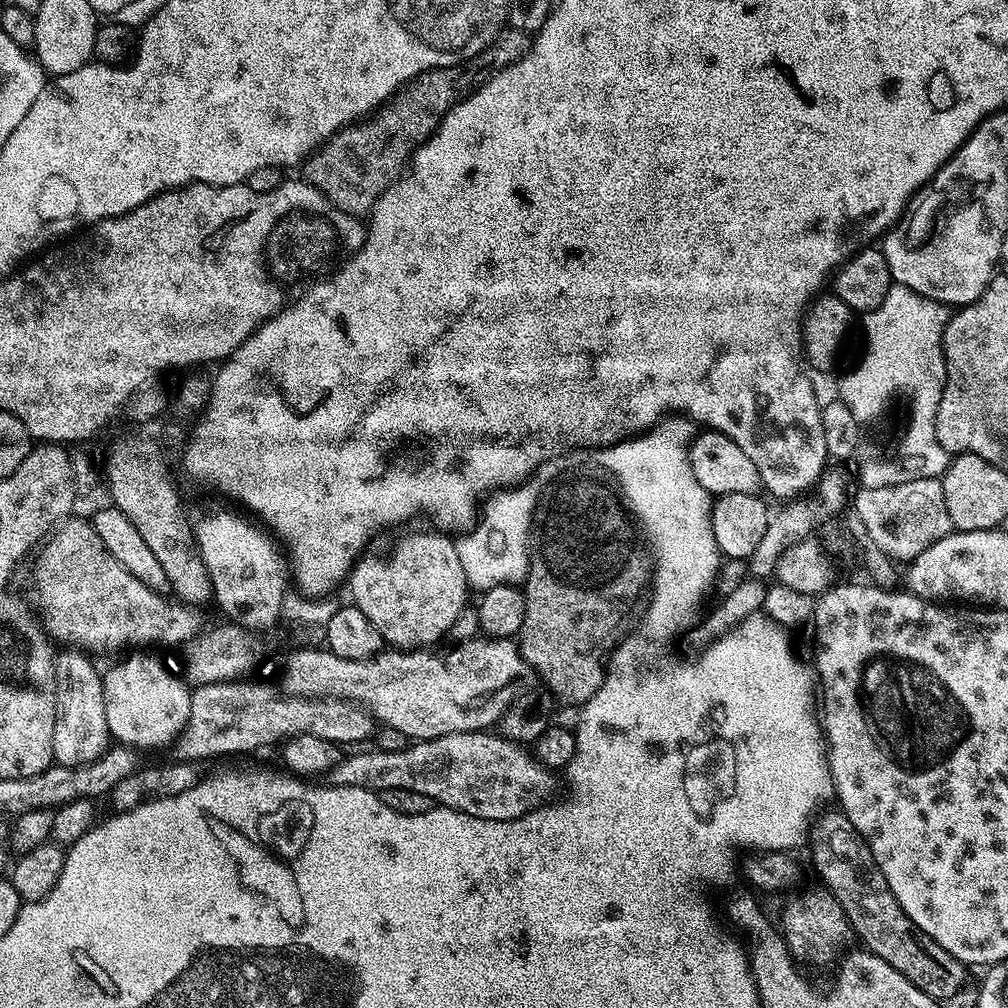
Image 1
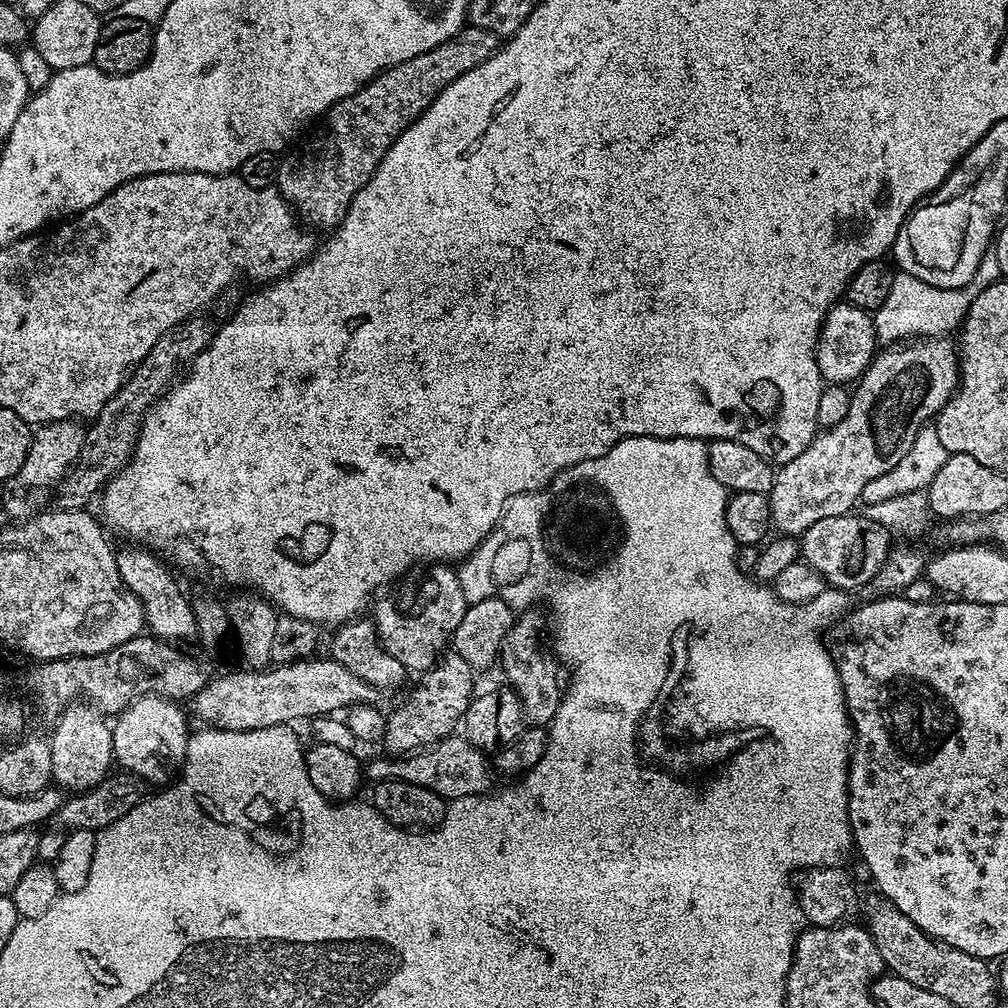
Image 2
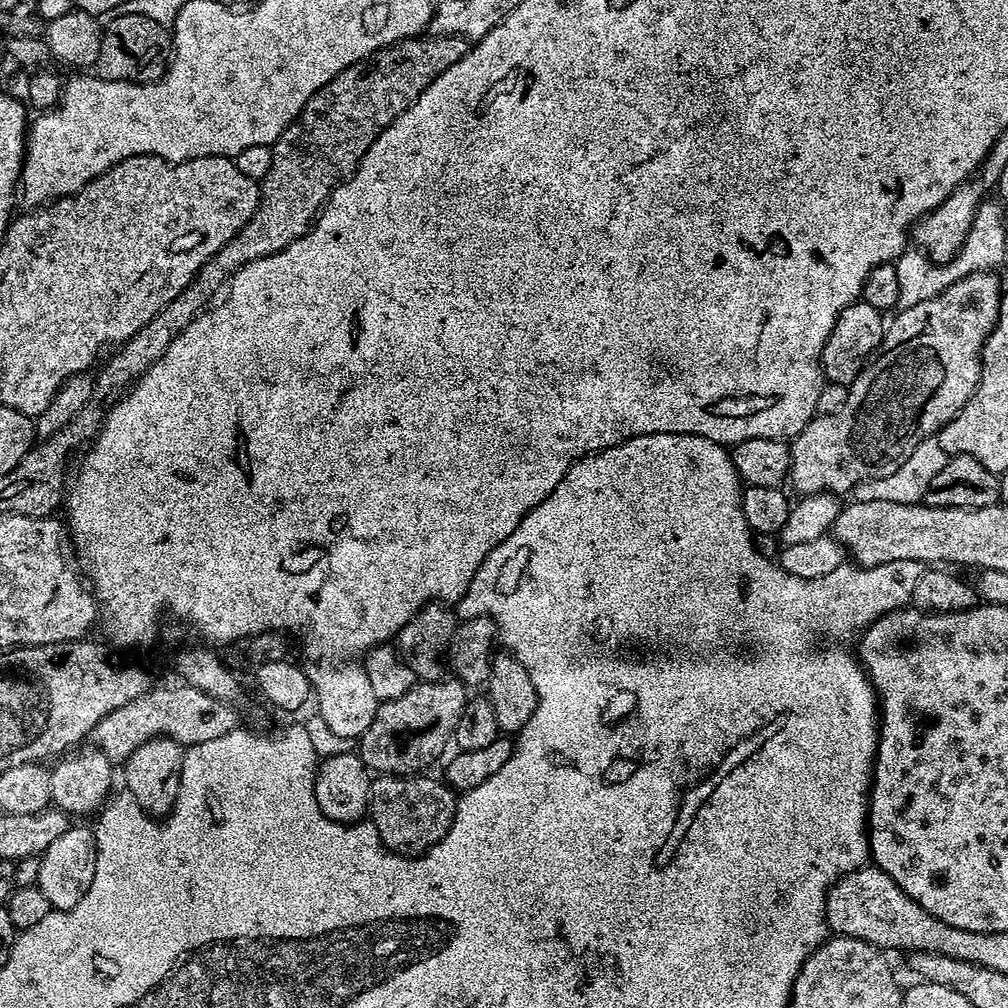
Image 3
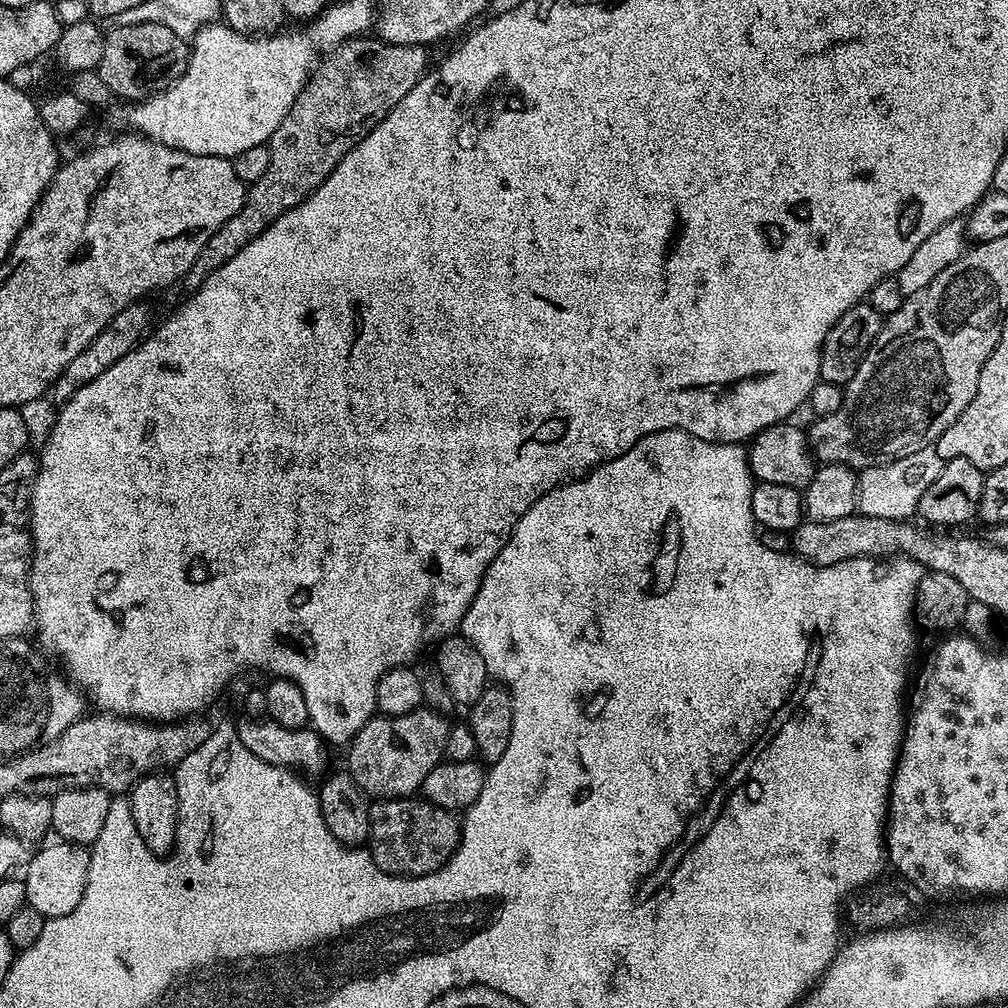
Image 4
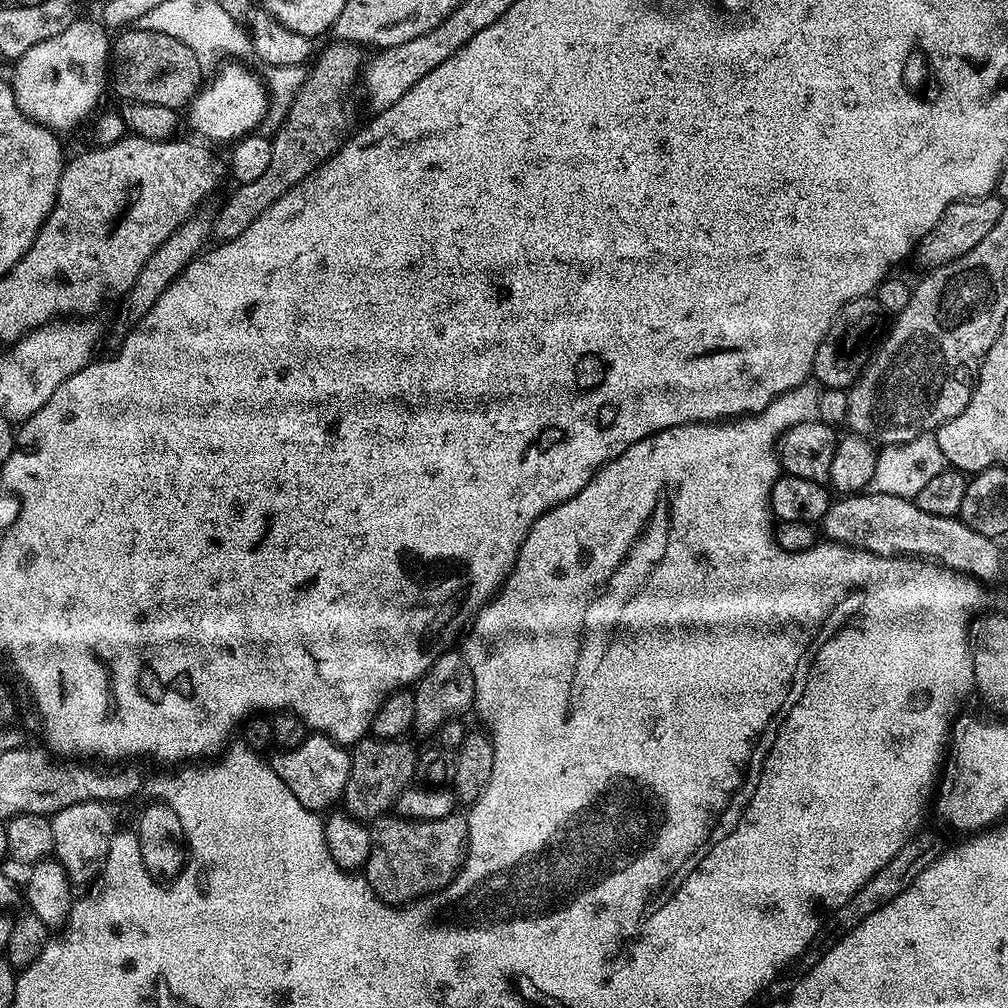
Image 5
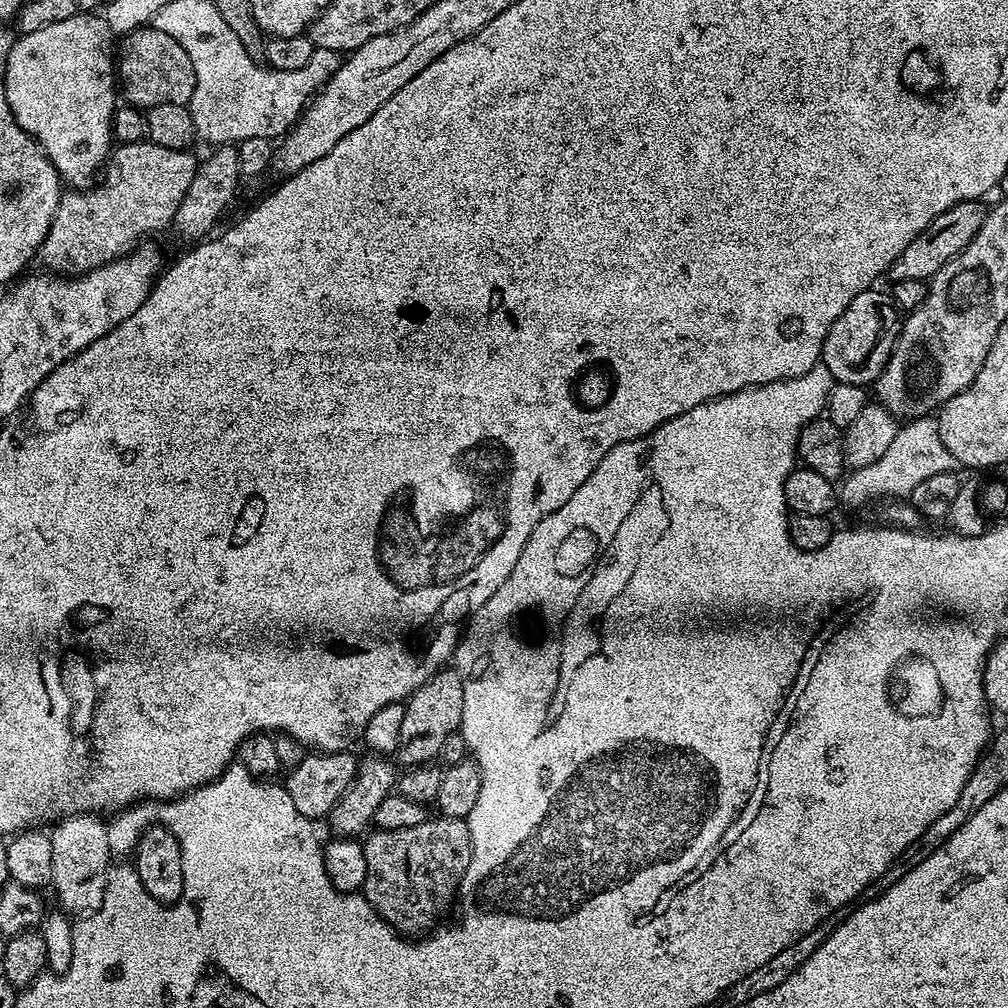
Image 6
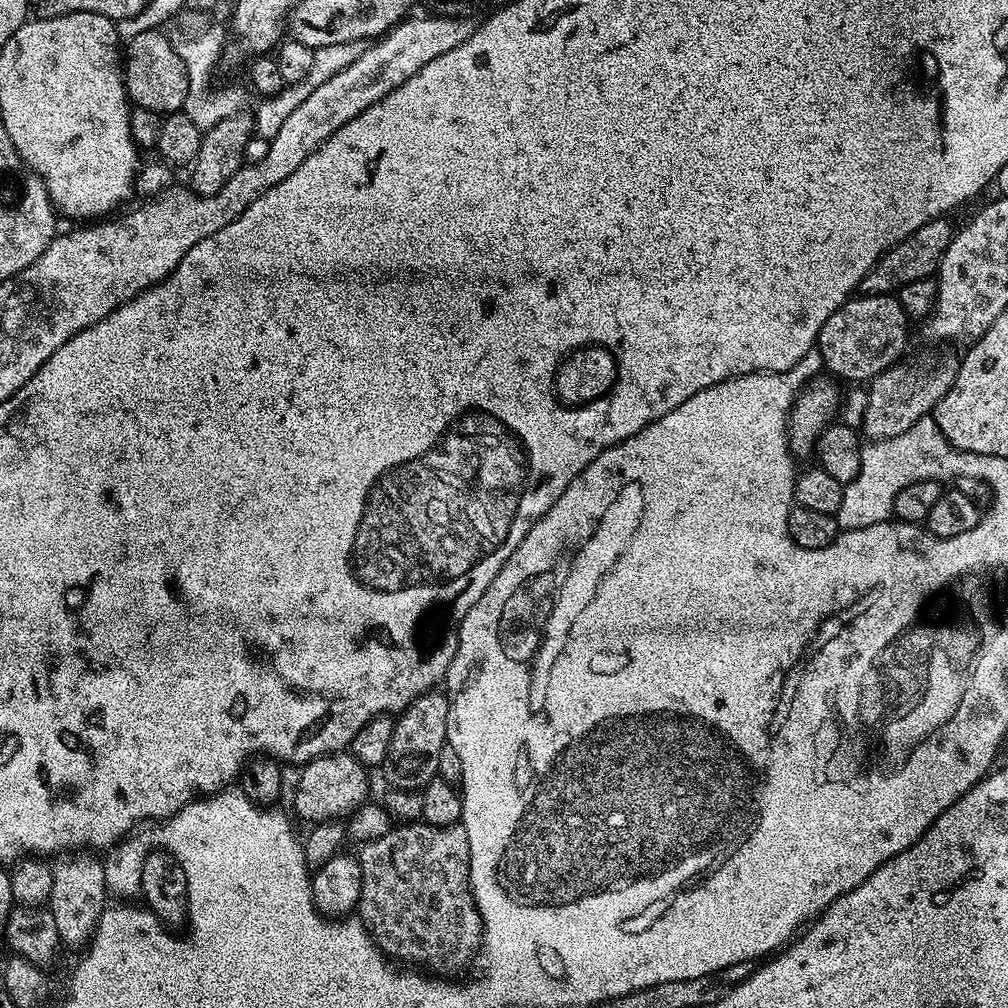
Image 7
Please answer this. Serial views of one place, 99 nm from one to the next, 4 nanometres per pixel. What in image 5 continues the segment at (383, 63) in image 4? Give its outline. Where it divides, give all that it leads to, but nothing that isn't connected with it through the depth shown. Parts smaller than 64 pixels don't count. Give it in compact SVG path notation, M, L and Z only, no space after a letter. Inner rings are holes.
M336 40L321 52L319 49L318 55L307 69L298 94L288 107L286 118L280 127L271 133L270 166L254 182L236 184L228 196L228 201L217 210L216 217L210 220L210 232L213 237L217 236L217 241L225 242L238 238L238 234L242 234L242 230L246 230L246 226L250 226L250 222L254 222L258 214L262 214L262 210L278 202L282 194L298 186L298 182L312 175L318 166L325 164L344 146L344 141L354 131L352 95L356 92L356 83L359 80L361 83L362 73L366 68L364 52L361 45L345 40Z

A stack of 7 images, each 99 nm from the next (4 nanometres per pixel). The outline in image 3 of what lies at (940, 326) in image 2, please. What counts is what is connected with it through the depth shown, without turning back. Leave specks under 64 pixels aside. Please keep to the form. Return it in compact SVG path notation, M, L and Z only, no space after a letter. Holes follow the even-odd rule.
M991 199L981 200L972 228L964 237L962 247L958 254L953 255L947 262L933 262L920 250L915 250L916 252L906 250L896 259L894 263L898 270L900 308L918 306L918 302L926 302L930 298L942 294L942 290L946 290L951 284L966 278L972 272L983 272L997 267L995 264L1004 256L1004 220L1000 217L999 206L1001 207L1001 205L995 199L992 199L993 201Z

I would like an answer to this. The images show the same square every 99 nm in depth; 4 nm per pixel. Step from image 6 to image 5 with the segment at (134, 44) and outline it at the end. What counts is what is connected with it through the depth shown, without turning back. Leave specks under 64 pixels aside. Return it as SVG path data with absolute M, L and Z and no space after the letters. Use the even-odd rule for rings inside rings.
M136 28L127 29L117 36L110 46L108 80L119 99L178 110L200 90L204 80L203 63L185 43L168 34Z

